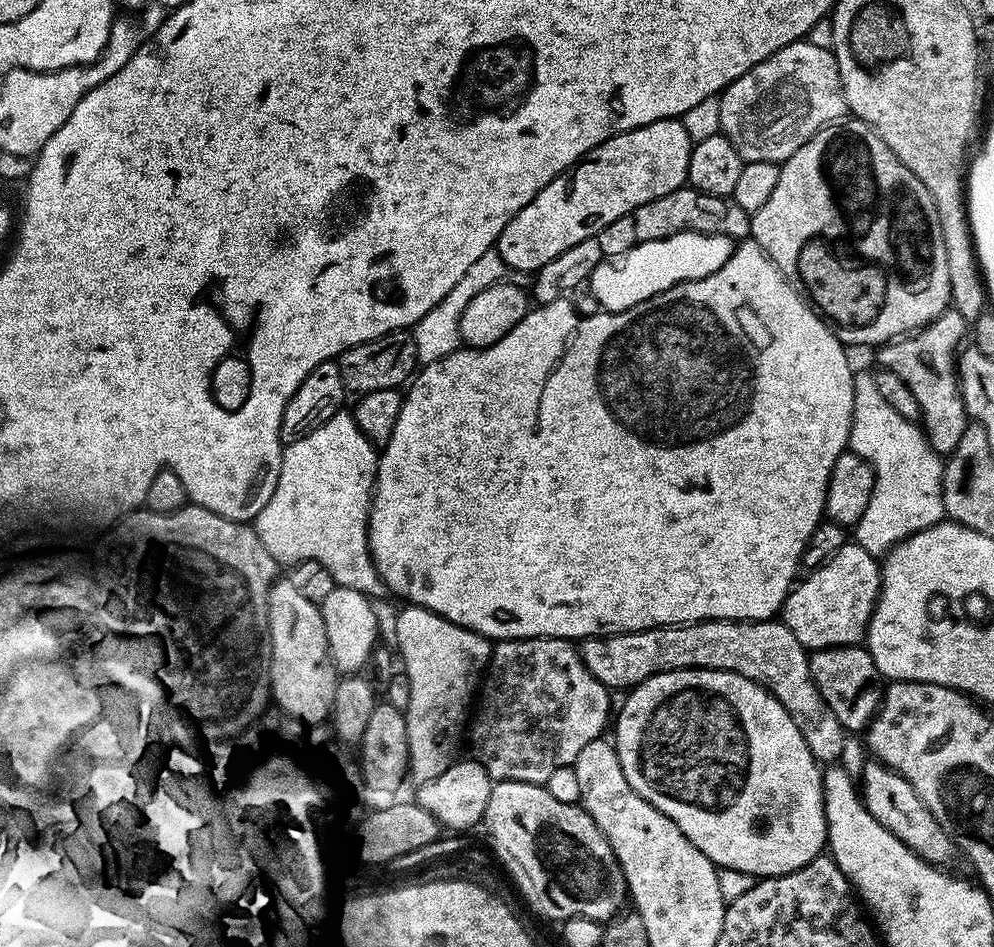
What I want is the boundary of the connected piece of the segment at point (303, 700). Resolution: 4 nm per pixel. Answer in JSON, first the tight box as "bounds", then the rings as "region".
{"bounds":[268,579,338,725],"region":[[[277,579],[268,592],[268,637],[272,639],[271,699],[280,703],[277,705],[281,711],[303,720],[307,725],[327,721],[333,715],[336,706],[338,669],[332,659],[320,604],[312,601],[292,580]]]}

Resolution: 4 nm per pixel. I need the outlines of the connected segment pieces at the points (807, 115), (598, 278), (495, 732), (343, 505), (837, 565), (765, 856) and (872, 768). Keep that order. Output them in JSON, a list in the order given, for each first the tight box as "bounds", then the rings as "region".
[{"bounds":[718,38,848,162],"region":[[[805,38],[795,40],[790,46],[770,54],[758,66],[746,70],[742,78],[729,84],[718,96],[720,102],[720,130],[724,137],[738,150],[745,162],[774,162],[789,160],[818,130],[828,124],[845,119],[848,103],[838,74],[838,62],[831,48],[814,46]]]},{"bounds":[588,232,735,312],"region":[[[683,232],[658,242],[644,242],[632,247],[626,254],[603,260],[591,272],[588,287],[601,309],[621,312],[633,308],[650,297],[672,288],[682,281],[708,277],[720,270],[735,252],[735,241],[724,235],[704,235]]]},{"bounds":[470,636,614,785],"region":[[[556,636],[501,640],[492,649],[492,658],[470,720],[471,755],[492,775],[493,781],[547,785],[554,770],[575,765],[583,748],[605,735],[604,727],[607,724],[609,727],[614,712],[614,704],[612,708],[612,700],[608,696],[611,696],[610,690],[590,674],[579,647],[573,641],[559,640]]]},{"bounds":[254,410,390,598],"region":[[[348,410],[335,412],[322,426],[287,445],[278,474],[278,486],[254,521],[260,540],[273,558],[281,565],[313,560],[328,568],[333,585],[358,590],[369,598],[388,596],[390,591],[372,560],[368,537],[368,516],[372,510],[372,492],[376,489],[377,463],[377,445],[369,440],[356,424],[355,415]]]},{"bounds":[782,543,882,650],"region":[[[846,543],[830,562],[808,572],[788,593],[782,609],[782,622],[798,638],[805,650],[851,648],[867,637],[868,623],[880,597],[882,564],[862,546]]]},{"bounds":[614,668,828,878],"region":[[[683,668],[651,676],[649,680],[637,684],[625,696],[628,697],[625,698],[624,705],[621,708],[619,705],[614,716],[614,743],[626,780],[636,793],[646,798],[646,802],[650,802],[650,806],[662,810],[662,814],[666,814],[666,818],[670,818],[674,826],[678,826],[678,830],[682,830],[682,834],[686,834],[686,838],[690,838],[690,842],[694,842],[694,846],[698,846],[698,850],[702,850],[702,854],[706,854],[706,858],[710,858],[713,864],[720,868],[742,870],[757,878],[785,876],[806,866],[825,851],[828,843],[828,823],[824,809],[824,778],[821,765],[816,765],[816,756],[808,745],[809,737],[798,730],[794,718],[790,718],[782,702],[778,702],[778,698],[774,698],[761,684],[755,684],[750,678],[733,672],[709,668]]]},{"bounds":[858,758,961,869],"region":[[[872,758],[865,763],[858,777],[858,792],[864,801],[864,809],[878,822],[878,826],[886,826],[898,842],[902,842],[914,854],[921,856],[927,864],[943,866],[945,869],[955,869],[956,863],[961,863],[960,847],[942,830],[938,818],[930,814],[930,810],[918,798],[918,793],[902,774],[890,770],[879,760]]]}]

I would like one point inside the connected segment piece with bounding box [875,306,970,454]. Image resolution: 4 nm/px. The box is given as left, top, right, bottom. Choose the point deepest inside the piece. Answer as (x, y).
(926, 359)

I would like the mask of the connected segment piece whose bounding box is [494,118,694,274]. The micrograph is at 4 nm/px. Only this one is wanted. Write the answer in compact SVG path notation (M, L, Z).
M680 118L655 120L646 126L638 126L629 132L610 137L589 152L580 163L554 178L554 182L546 185L525 208L518 210L518 214L510 218L496 239L494 251L502 254L502 262L506 262L513 273L539 272L542 266L546 266L546 262L554 262L558 254L566 254L570 246L586 242L586 238L598 234L598 230L606 230L610 222L618 222L622 214L630 214L630 210L638 210L638 206L646 206L646 202L654 202L654 198L662 198L662 194L670 194L685 187L688 184L693 143Z

